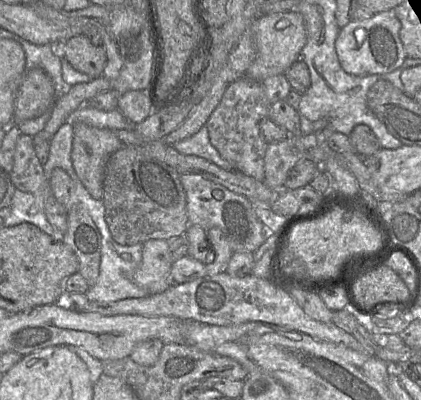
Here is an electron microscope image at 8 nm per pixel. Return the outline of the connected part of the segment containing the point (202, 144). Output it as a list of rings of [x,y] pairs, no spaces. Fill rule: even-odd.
[[[206,125],[194,135],[174,143],[173,147],[181,154],[199,156],[219,167],[233,170],[233,164],[226,161],[211,144]]]

